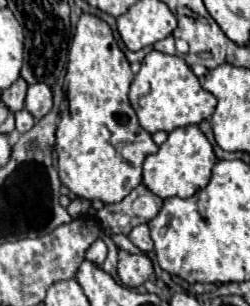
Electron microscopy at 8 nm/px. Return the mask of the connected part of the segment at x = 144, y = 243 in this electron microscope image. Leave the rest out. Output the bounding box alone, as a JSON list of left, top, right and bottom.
[129,224,153,252]

